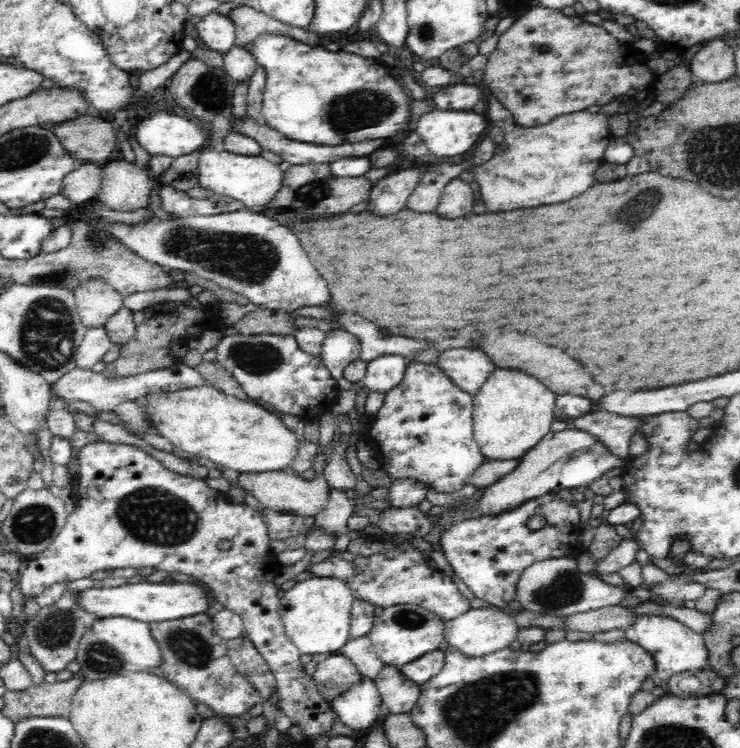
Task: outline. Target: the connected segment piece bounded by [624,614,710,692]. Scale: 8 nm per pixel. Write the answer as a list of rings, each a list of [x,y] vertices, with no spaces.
[[[638,615],[626,628],[625,638],[637,642],[644,650],[653,654],[657,660],[657,670],[653,675],[655,686],[660,686],[669,692],[668,680],[676,674],[692,672],[692,670],[708,670],[709,652],[703,635],[690,630],[671,615]]]

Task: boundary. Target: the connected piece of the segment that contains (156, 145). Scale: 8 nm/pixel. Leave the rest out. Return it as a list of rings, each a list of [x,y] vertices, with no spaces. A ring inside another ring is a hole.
[[[156,111],[140,121],[135,138],[150,156],[164,154],[176,158],[201,149],[204,133],[179,113]]]

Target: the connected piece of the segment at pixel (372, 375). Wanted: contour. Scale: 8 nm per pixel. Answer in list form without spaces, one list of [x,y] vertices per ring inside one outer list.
[[[386,354],[366,364],[366,374],[360,381],[368,391],[386,393],[402,382],[405,377],[408,358]]]

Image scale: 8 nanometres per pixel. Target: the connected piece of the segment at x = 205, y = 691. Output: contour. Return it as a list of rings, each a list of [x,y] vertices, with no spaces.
[[[207,613],[180,619],[149,622],[151,636],[158,643],[159,668],[177,687],[185,688],[196,702],[206,704],[216,716],[246,715],[252,706],[262,703],[260,691],[237,672],[231,662],[227,640],[216,634],[213,620]]]

